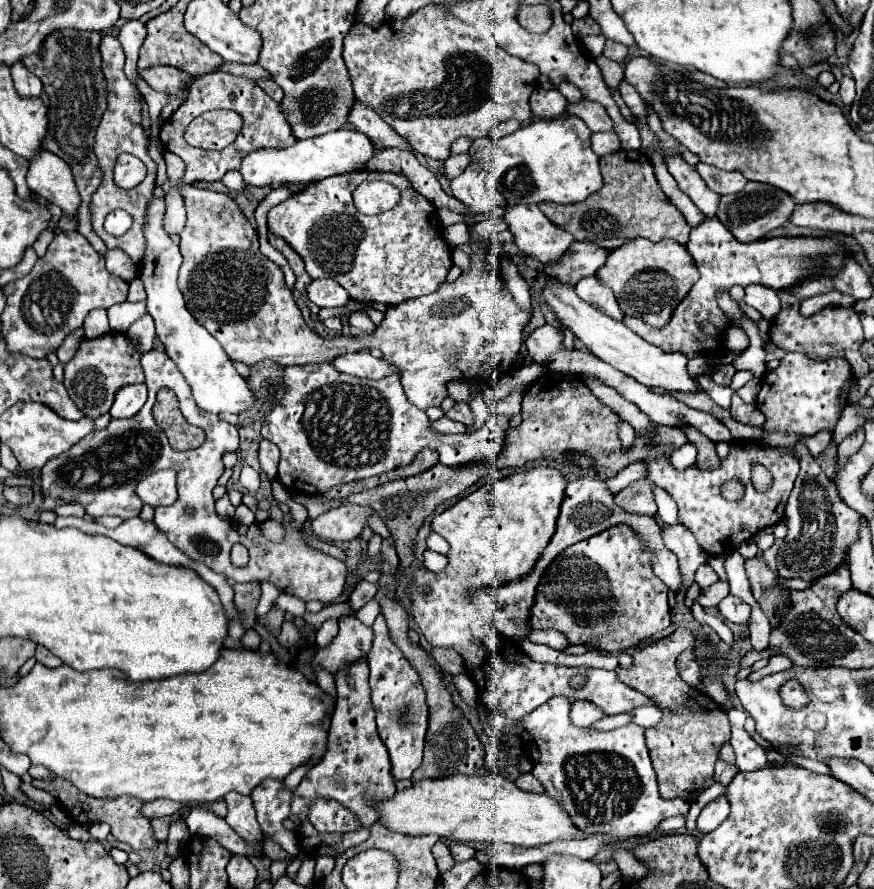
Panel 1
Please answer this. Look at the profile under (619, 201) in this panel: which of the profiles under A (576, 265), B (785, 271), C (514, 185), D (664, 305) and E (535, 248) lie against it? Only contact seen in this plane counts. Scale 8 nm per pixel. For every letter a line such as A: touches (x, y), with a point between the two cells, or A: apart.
A: touches (594, 244)
B: touches (688, 236)
C: touches (584, 199)
D: touches (649, 240)
E: touches (558, 225)

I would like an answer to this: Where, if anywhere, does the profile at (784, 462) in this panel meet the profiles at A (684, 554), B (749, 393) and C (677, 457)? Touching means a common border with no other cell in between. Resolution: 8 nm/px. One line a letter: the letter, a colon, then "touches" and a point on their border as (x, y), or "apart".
A: touches (694, 538)
B: apart
C: touches (677, 468)

